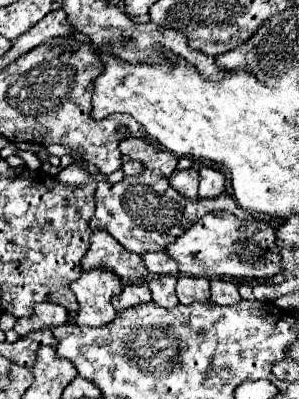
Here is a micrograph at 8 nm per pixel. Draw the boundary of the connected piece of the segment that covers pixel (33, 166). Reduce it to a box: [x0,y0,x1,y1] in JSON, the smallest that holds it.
[16,150,42,170]

